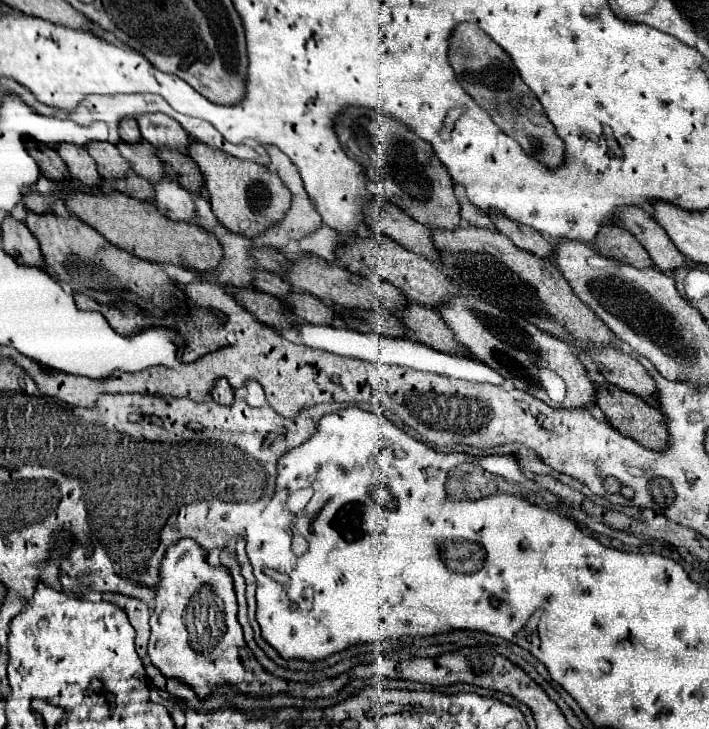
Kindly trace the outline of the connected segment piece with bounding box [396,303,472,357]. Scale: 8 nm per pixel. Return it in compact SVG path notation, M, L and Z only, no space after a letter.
M408 303L404 311L396 313L404 325L408 327L408 339L416 343L424 343L428 347L434 347L436 351L450 353L450 355L460 355L460 357L470 357L472 353L468 347L464 347L448 329L444 319L430 307L418 305L418 303Z

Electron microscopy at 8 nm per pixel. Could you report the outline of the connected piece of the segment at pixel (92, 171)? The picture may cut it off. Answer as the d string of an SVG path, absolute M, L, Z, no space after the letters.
M62 143L62 145L58 145L58 155L66 161L68 171L74 179L82 181L84 185L88 185L92 189L100 189L102 177L96 171L96 161L88 155L86 149L70 145L70 143Z

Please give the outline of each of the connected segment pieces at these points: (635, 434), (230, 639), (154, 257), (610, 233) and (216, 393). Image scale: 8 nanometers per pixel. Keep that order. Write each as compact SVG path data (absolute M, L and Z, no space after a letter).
M608 385L606 387L598 387L598 397L596 397L596 405L604 411L604 415L608 417L610 425L614 429L618 429L622 435L638 441L642 447L650 449L650 451L666 451L668 447L668 439L670 439L670 433L668 433L668 427L666 427L666 419L664 415L648 405L646 401L642 401L640 397L632 395L632 393L626 393L614 385Z
M182 539L180 543L174 543L162 559L160 587L156 587L156 607L150 617L150 627L150 663L164 677L178 679L180 683L192 687L198 699L206 699L208 695L212 695L214 687L218 685L236 683L236 671L244 673L246 663L250 663L252 667L248 669L250 673L246 679L254 683L254 687L266 691L266 695L308 695L308 699L334 697L350 679L348 675L340 675L336 679L322 681L320 685L314 685L310 689L296 689L296 683L290 685L266 673L256 663L252 651L242 637L242 627L236 619L236 593L228 569L210 567L204 559L202 547L198 547L198 543L192 539Z
M74 193L66 207L86 225L94 227L102 237L106 237L116 247L144 259L150 263L180 265L186 269L196 269L200 273L214 271L222 261L222 245L206 229L194 223L176 223L162 215L154 203L140 203L128 195L118 193Z
M620 225L604 227L594 243L594 249L598 249L600 253L610 251L614 259L628 263L632 267L638 267L638 269L646 269L654 265L646 249L638 243L638 239Z
M218 379L216 381L216 387L212 391L212 399L216 403L220 403L220 405L232 405L234 391L232 391L232 387L230 387L230 383L226 379Z

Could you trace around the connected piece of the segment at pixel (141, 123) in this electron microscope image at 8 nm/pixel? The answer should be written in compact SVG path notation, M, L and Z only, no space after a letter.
M142 115L138 119L138 127L144 141L154 147L170 147L176 151L184 151L188 147L188 133L168 115Z

